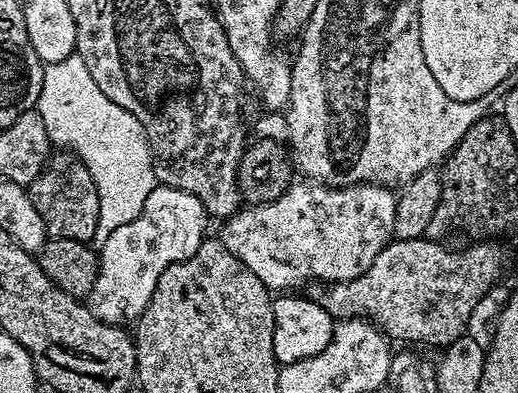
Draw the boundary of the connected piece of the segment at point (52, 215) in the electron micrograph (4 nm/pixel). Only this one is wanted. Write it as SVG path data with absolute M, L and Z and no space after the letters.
M65 149L51 154L46 161L46 168L36 177L36 181L28 184L30 200L40 213L40 217L46 226L46 234L52 239L71 239L81 243L90 243L96 233L96 225L100 221L100 197L96 193L96 181L92 181L92 173L84 165L84 161L79 159L72 151Z

